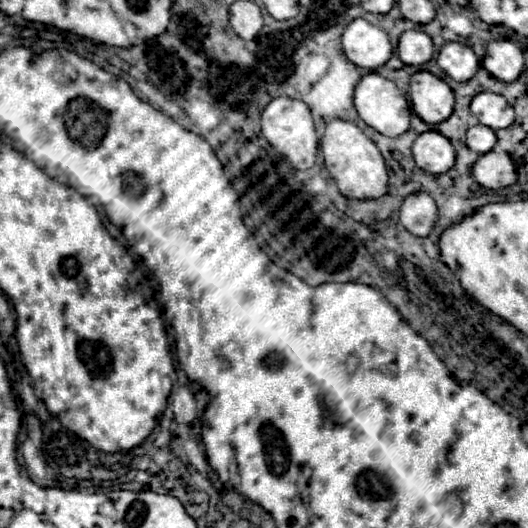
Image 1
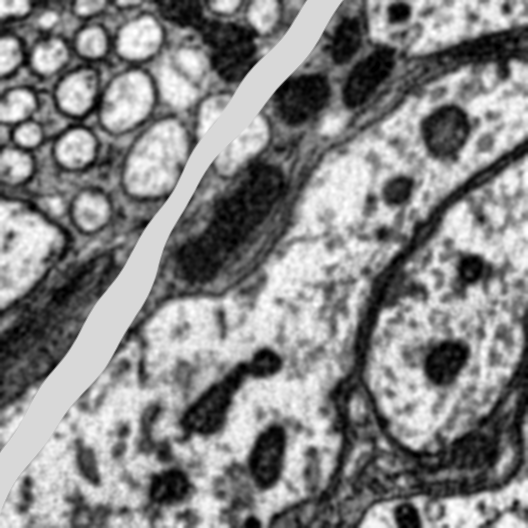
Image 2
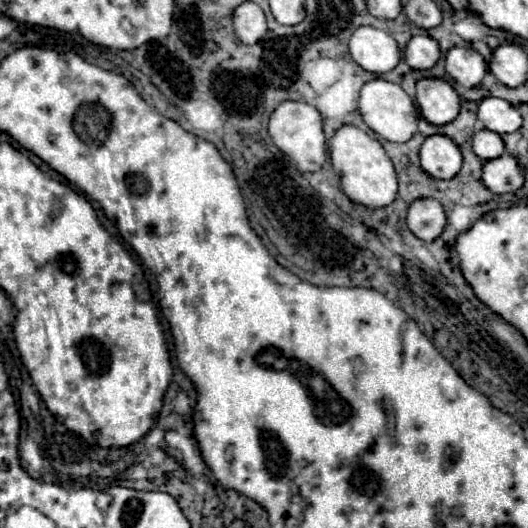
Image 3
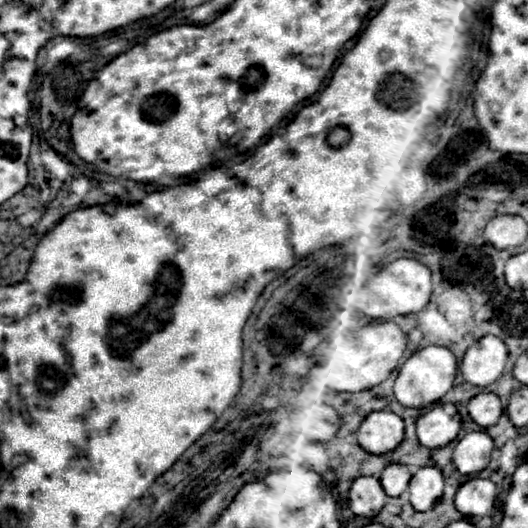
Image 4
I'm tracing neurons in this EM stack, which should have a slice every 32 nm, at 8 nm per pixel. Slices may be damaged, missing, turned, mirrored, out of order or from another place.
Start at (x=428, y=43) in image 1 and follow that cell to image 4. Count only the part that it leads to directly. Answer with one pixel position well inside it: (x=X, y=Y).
(x=485, y=410)

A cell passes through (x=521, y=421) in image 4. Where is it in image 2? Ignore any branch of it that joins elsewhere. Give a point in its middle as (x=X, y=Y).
(x=92, y=0)

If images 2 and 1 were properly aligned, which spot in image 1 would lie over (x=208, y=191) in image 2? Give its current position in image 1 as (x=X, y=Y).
(x=321, y=183)

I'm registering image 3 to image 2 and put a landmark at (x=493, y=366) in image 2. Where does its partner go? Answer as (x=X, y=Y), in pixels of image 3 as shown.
(x=46, y=358)

